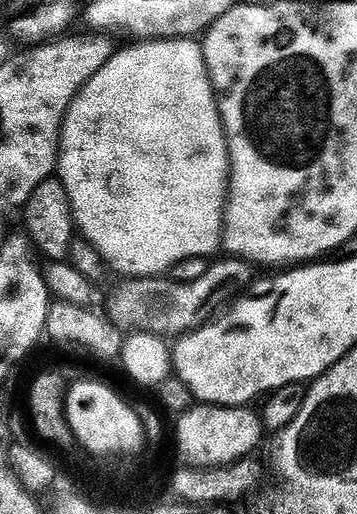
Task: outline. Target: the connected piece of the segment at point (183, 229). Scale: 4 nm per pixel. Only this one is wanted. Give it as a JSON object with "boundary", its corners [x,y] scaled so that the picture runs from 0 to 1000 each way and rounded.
{"boundary":[[[527,74],[389,82],[367,91],[378,93],[356,93],[347,101],[325,99],[289,126],[289,134],[261,144],[252,160],[199,200],[199,210],[176,232],[176,263],[165,268],[160,342],[176,352],[188,381],[199,387],[199,418],[210,424],[213,446],[227,453],[230,465],[277,488],[291,516],[314,531],[336,529],[331,535],[345,541],[454,539],[476,531],[485,518],[529,502],[591,502],[602,488],[616,488],[647,309],[636,304],[636,265],[625,257],[602,173],[591,169],[591,154],[580,150],[580,130],[569,121],[560,88],[543,76]]]}

